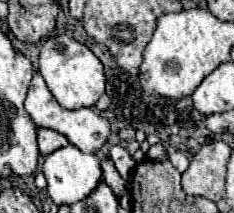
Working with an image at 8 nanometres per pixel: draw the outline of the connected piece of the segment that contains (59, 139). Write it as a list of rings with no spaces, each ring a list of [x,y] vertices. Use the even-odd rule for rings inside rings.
[[[44,127],[38,129],[38,147],[44,157],[60,147],[66,147],[66,145],[68,145],[68,139],[62,133],[52,131],[52,129],[44,129]]]

